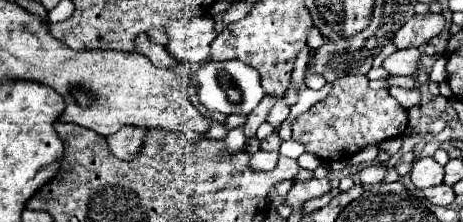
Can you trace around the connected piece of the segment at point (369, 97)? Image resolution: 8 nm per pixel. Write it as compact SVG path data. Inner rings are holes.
M345 75L333 83L333 93L315 103L293 123L293 139L305 145L323 161L347 161L367 145L401 137L407 129L407 111L389 95L387 89L369 89L365 75Z

